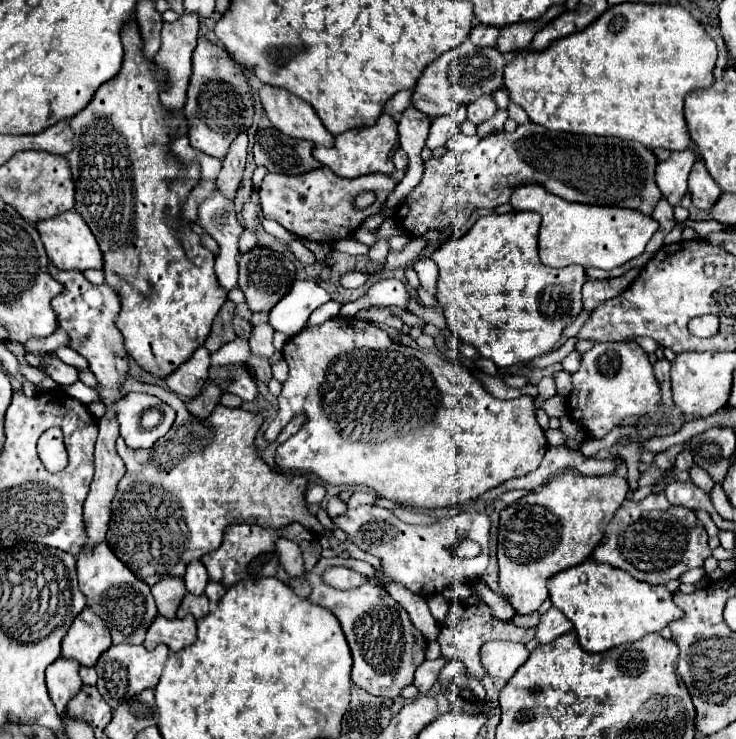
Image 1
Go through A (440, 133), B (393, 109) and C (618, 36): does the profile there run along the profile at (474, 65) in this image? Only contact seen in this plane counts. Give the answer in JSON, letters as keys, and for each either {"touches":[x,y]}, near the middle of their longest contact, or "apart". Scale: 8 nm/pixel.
{"A":{"touches":[440,115]},"B":{"touches":[411,98]},"C":{"touches":[503,72]}}

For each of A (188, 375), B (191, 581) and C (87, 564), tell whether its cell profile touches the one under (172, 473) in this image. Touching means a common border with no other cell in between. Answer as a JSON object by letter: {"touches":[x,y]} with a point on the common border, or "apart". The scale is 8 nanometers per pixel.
{"A":{"touches":[176,394]},"B":{"touches":[187,566]},"C":{"touches":[126,565]}}

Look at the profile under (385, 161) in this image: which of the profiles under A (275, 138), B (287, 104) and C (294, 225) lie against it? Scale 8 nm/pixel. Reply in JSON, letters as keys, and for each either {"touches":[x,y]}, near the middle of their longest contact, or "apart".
{"A":{"touches":[315,158]},"B":{"touches":[326,146]},"C":{"touches":[357,176]}}

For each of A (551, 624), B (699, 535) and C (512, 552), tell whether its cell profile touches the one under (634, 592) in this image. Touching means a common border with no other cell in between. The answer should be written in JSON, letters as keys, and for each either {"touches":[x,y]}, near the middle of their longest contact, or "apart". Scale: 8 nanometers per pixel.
{"A":{"touches":[564,615]},"B":{"touches":[626,572]},"C":{"touches":[560,571]}}

